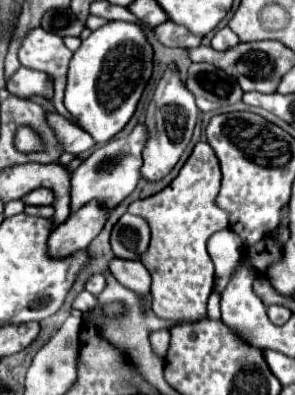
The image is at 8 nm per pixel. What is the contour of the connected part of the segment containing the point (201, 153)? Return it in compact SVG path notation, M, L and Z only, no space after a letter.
M198 142L194 146L190 158L186 160L186 164L178 172L178 176L164 190L148 196L144 200L134 200L128 206L128 212L142 214L142 218L146 218L146 222L150 224L150 230L152 230L150 246L144 254L140 254L140 262L146 266L146 270L152 276L152 312L160 318L184 320L184 322L194 322L194 320L206 318L206 302L208 302L208 296L212 292L212 282L214 282L214 264L208 256L206 242L214 232L228 228L226 214L220 208L216 208L216 202L214 202L218 192L220 192L218 158L208 142Z

